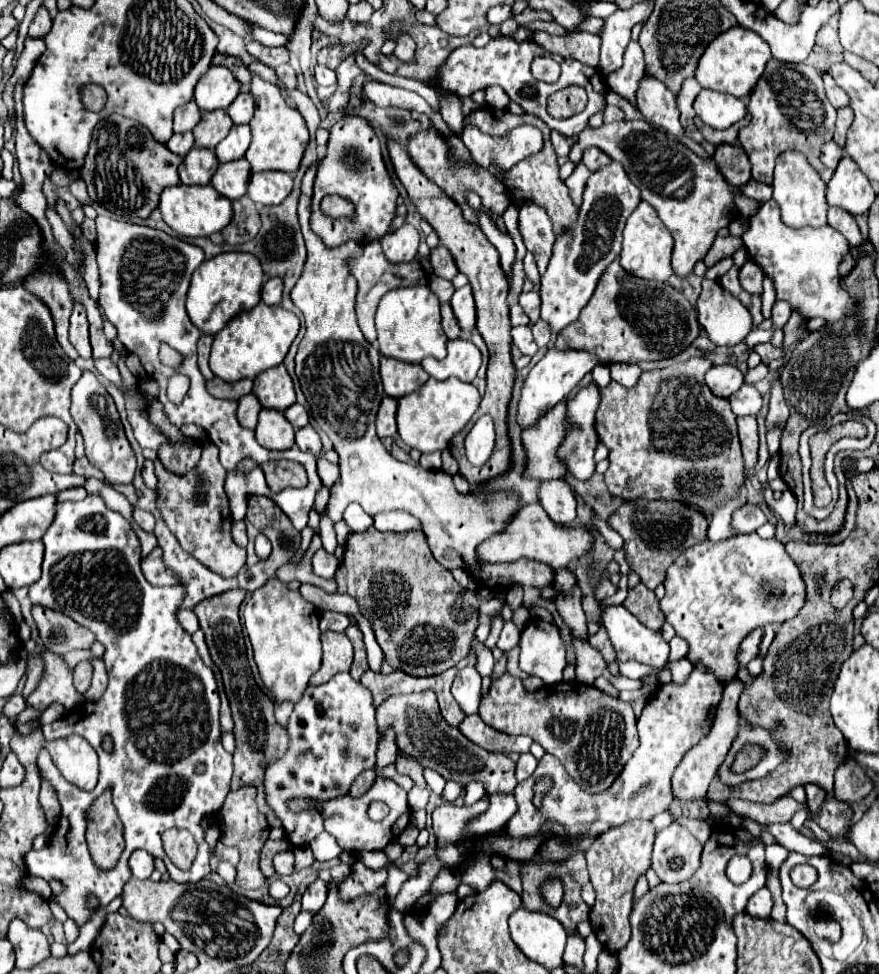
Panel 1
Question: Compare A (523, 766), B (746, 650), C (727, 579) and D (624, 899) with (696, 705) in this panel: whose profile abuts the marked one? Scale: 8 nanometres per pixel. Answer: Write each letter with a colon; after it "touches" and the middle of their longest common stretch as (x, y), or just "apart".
A: touches (530, 774)
B: apart
C: touches (711, 672)
D: touches (624, 823)

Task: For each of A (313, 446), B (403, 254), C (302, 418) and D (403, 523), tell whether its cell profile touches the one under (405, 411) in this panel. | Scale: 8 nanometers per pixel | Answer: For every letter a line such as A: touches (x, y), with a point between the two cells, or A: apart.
A: apart
B: apart
C: apart
D: apart

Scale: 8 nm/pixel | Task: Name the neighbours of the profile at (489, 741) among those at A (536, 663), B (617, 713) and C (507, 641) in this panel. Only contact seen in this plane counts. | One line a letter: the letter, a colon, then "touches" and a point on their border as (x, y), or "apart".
A: apart
B: touches (503, 731)
C: apart

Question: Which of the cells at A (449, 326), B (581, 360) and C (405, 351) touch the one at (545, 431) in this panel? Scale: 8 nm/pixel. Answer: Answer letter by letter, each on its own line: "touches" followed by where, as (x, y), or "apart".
A: apart
B: touches (544, 413)
C: apart

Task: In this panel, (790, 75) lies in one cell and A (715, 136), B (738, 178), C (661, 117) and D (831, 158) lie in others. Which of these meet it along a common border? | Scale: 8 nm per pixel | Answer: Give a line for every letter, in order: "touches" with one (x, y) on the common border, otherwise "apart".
A: touches (744, 126)
B: touches (748, 158)
C: apart
D: touches (820, 158)

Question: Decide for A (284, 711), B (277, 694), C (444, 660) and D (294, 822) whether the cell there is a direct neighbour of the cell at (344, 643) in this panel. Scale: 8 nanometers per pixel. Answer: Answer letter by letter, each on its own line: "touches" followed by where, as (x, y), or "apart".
A: apart
B: touches (321, 659)
C: apart
D: touches (329, 679)

